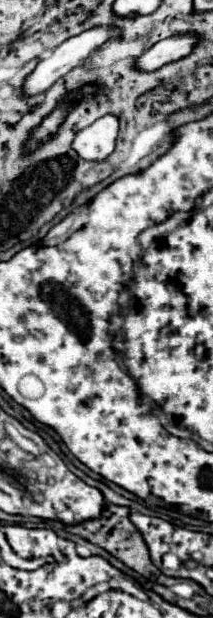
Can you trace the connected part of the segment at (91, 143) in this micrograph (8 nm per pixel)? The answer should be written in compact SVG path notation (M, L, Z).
M102 116L74 136L72 148L84 160L106 160L114 152L118 136L118 118Z

